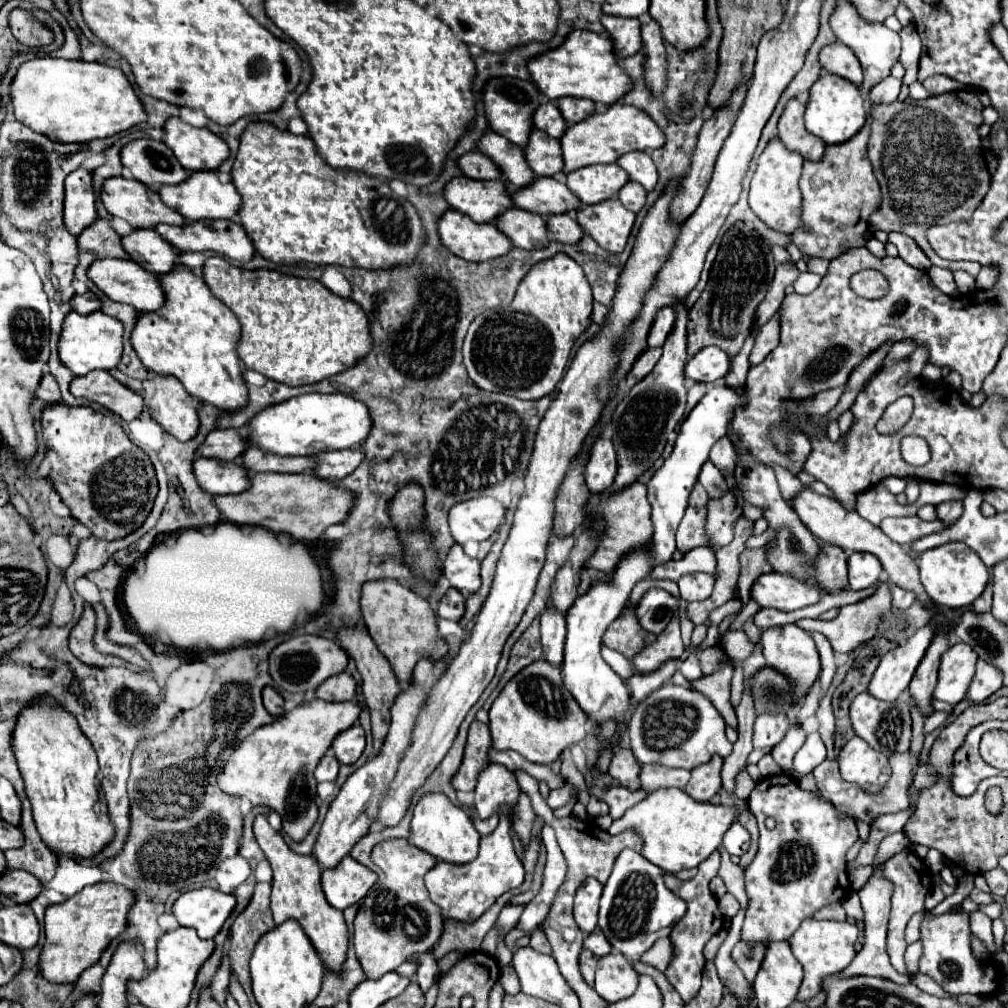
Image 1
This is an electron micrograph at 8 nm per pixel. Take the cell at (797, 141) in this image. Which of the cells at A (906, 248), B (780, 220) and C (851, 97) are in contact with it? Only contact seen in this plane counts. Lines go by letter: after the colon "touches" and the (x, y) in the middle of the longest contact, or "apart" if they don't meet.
A: apart
B: touches (789, 149)
C: touches (811, 132)

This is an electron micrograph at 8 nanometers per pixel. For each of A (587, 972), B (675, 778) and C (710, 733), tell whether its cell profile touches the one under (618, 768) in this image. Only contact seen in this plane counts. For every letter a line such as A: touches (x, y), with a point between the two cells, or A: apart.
A: apart
B: touches (639, 775)
C: touches (633, 754)

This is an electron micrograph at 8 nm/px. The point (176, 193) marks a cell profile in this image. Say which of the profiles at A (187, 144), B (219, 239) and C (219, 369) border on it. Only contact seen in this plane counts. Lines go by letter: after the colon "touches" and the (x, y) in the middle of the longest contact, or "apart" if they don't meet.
A: touches (203, 170)
B: touches (212, 219)
C: apart

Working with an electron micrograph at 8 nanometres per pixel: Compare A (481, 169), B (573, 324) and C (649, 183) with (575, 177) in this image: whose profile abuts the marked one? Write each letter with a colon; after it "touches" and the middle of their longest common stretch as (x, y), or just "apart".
A: apart
B: apart
C: touches (624, 170)

